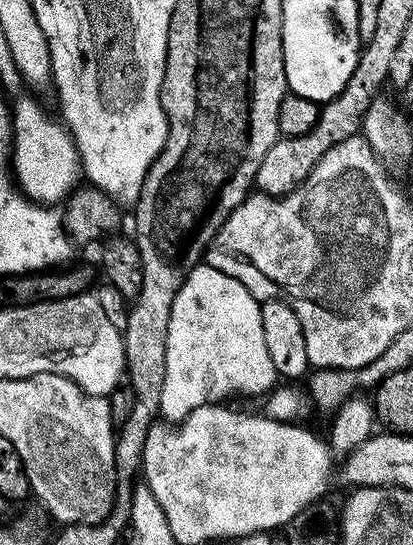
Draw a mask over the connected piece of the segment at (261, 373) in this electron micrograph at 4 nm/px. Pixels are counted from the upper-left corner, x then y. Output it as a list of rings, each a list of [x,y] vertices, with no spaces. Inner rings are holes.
[[[205,261],[192,267],[171,309],[160,418],[176,425],[195,409],[228,400],[228,395],[264,397],[278,383],[263,341],[259,299],[229,271],[215,269]]]

